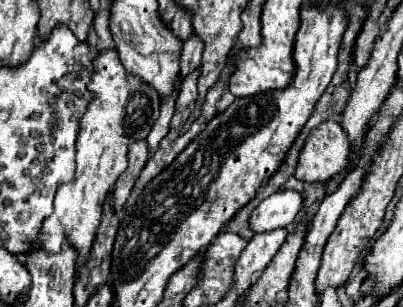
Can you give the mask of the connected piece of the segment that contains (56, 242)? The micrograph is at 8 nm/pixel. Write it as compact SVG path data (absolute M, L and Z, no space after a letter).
M116 49L100 51L92 65L94 71L88 83L88 91L94 97L90 99L88 109L80 121L80 137L76 141L76 173L70 183L60 185L54 199L54 211L44 221L40 233L42 249L48 249L50 253L58 253L62 241L68 239L68 243L78 251L78 267L88 259L88 249L92 247L96 225L100 225L102 203L116 177L124 171L130 143L148 135L148 129L160 111L158 91L146 85L140 77L124 71Z

